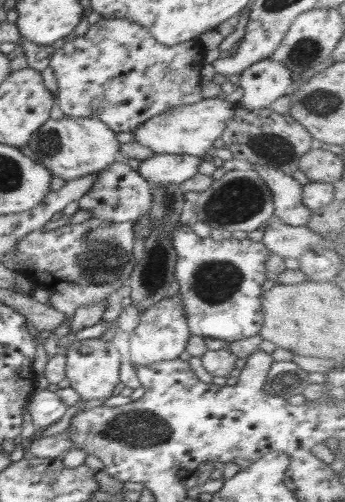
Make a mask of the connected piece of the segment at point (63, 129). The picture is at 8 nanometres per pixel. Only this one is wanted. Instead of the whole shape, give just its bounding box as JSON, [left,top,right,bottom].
[28,117,121,182]

